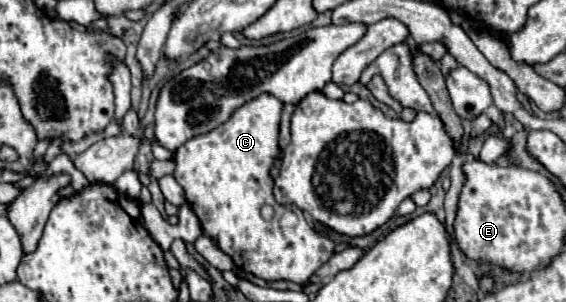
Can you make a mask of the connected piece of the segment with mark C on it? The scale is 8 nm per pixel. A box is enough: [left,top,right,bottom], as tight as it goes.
[174,94,334,284]

